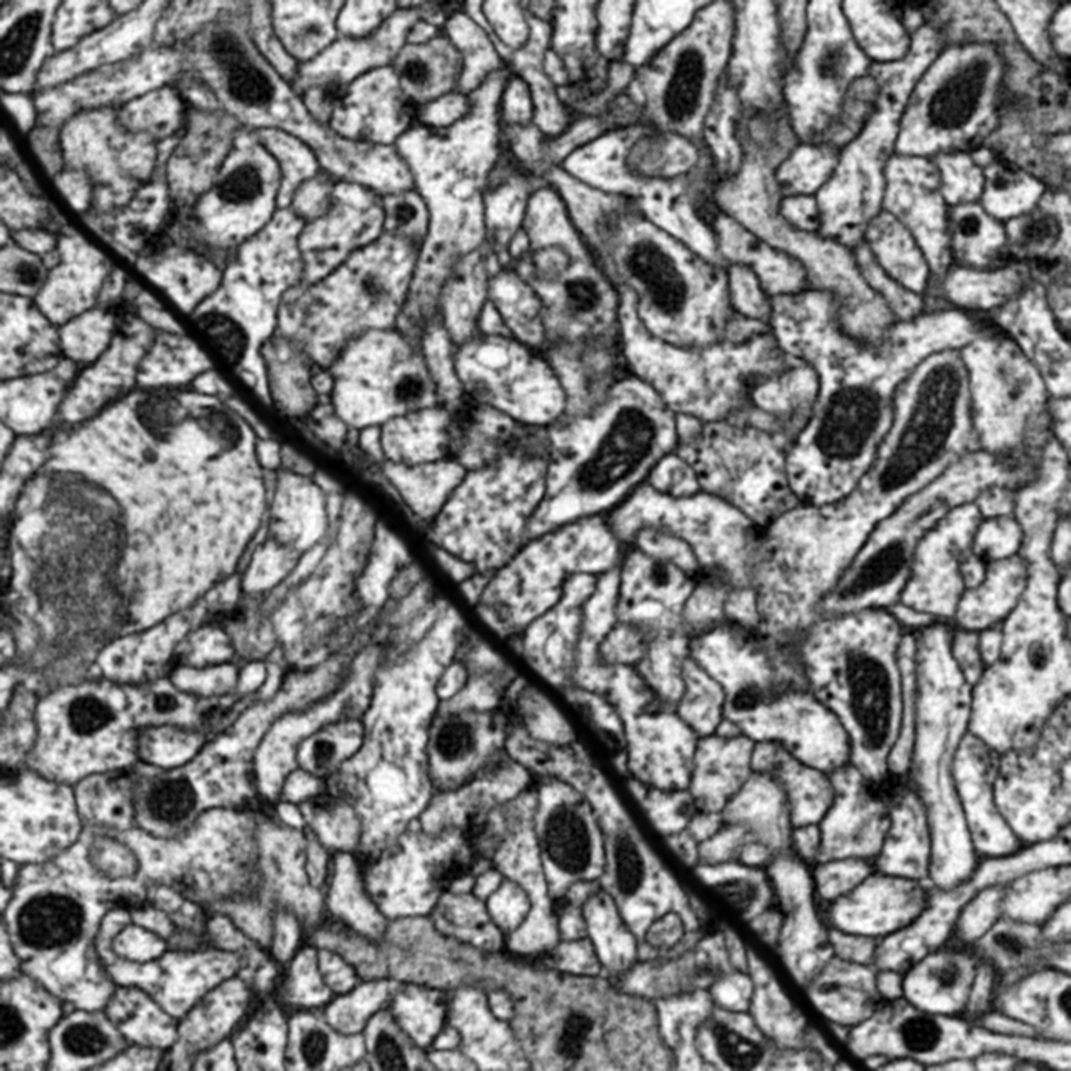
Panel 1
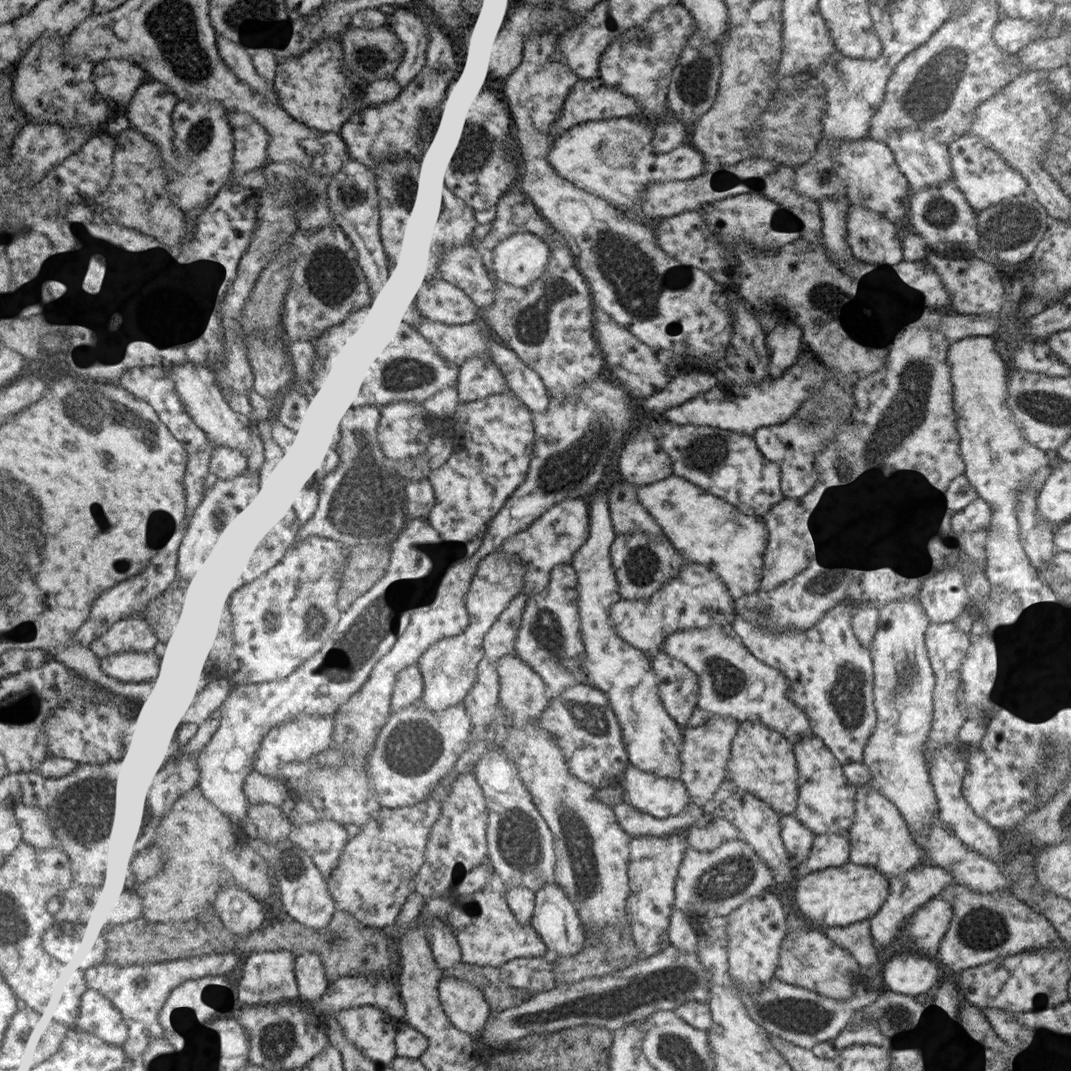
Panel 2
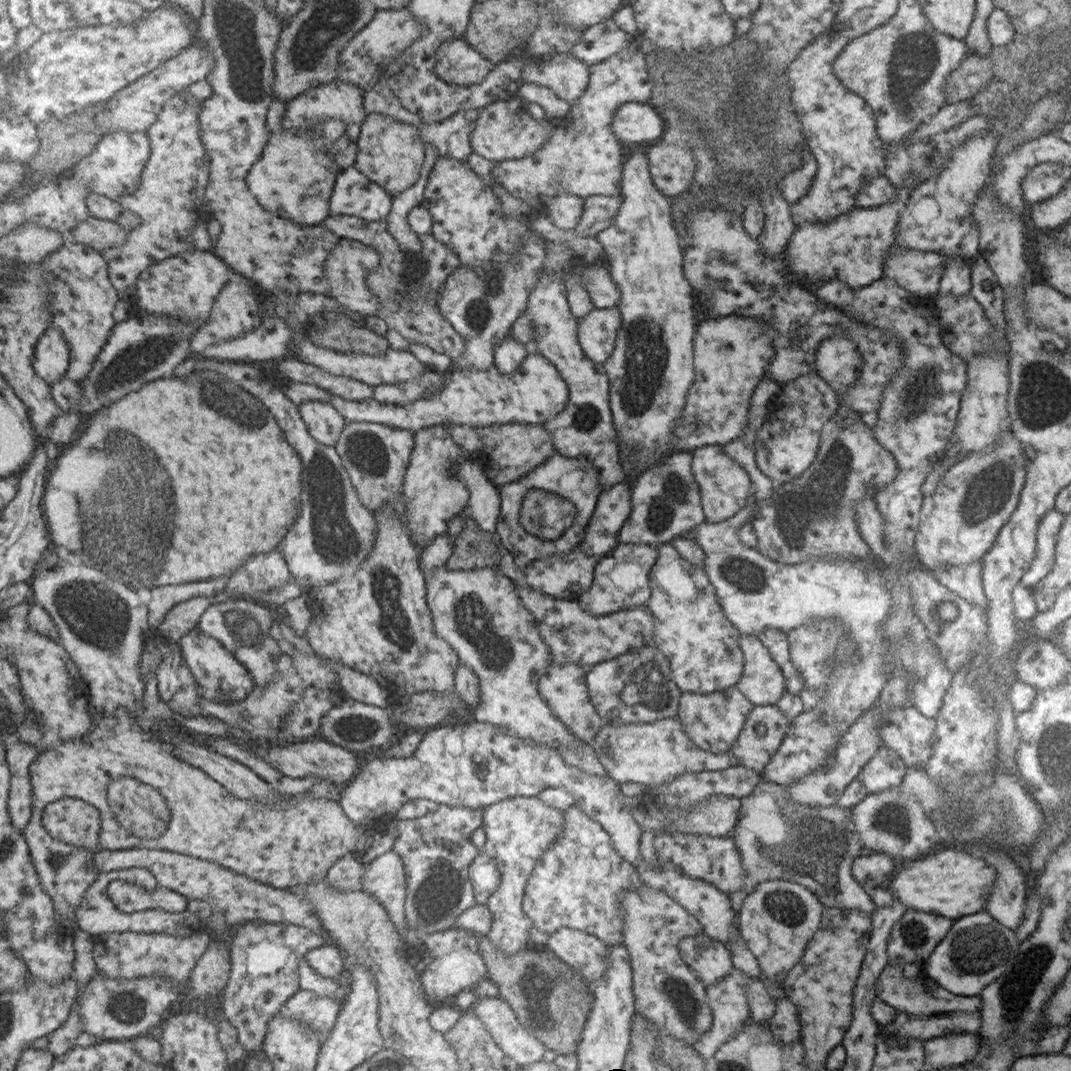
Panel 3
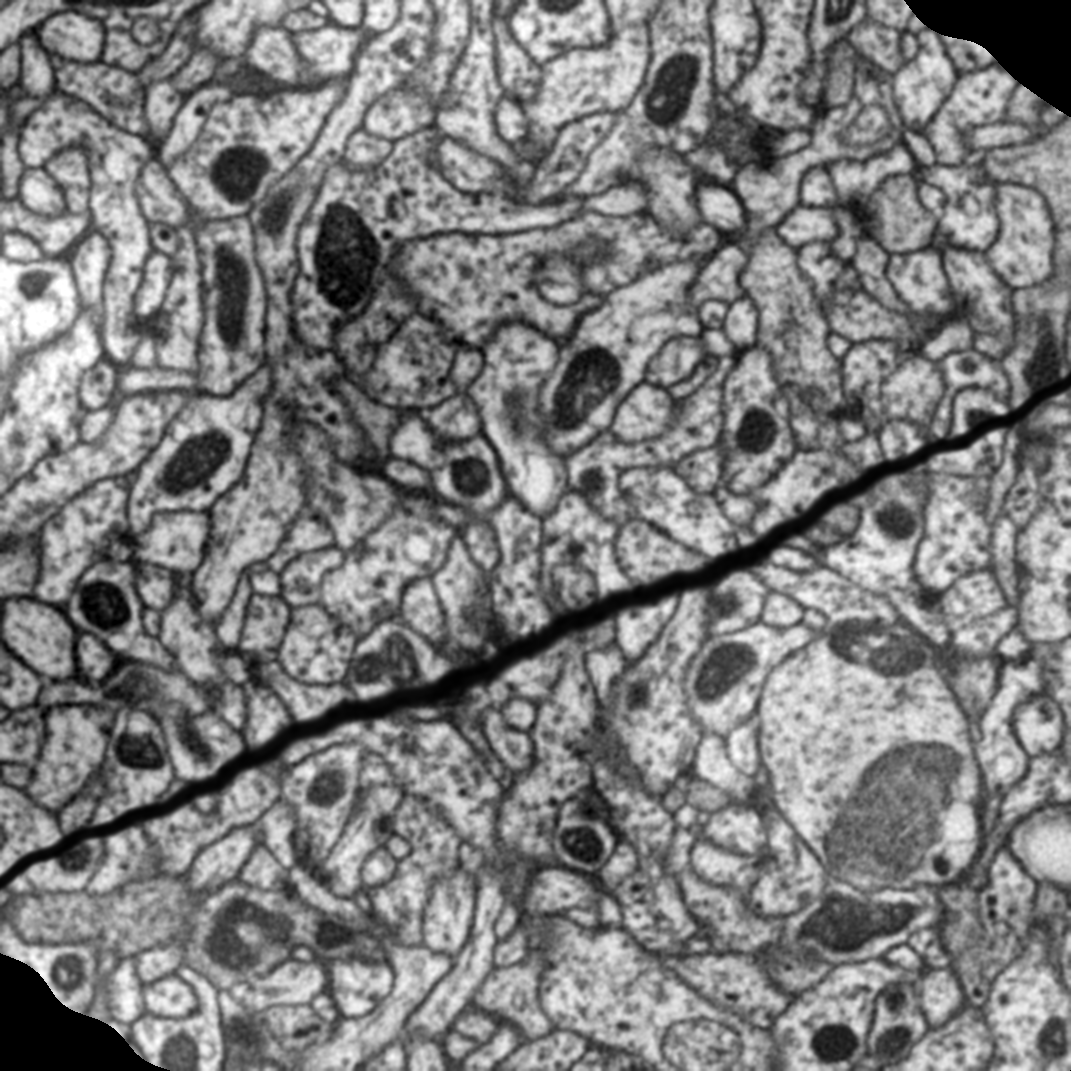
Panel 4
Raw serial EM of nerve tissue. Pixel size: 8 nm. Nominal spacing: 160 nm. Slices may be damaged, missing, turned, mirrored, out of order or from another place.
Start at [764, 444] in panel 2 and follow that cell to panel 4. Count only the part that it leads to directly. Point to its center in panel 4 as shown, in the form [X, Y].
[358, 222]

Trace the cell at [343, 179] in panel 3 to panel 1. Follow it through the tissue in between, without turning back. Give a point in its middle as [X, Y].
[223, 337]

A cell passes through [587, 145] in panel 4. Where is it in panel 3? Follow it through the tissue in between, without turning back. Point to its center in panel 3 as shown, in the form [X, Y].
[797, 183]

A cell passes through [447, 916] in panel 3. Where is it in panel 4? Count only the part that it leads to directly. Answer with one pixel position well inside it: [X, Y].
[399, 903]

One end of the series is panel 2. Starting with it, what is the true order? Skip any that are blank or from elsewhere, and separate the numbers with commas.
2, 1, 4, 3

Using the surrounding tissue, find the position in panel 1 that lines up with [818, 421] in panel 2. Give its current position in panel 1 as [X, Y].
[851, 429]

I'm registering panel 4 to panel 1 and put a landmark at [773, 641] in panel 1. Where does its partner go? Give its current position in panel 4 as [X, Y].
[280, 483]

